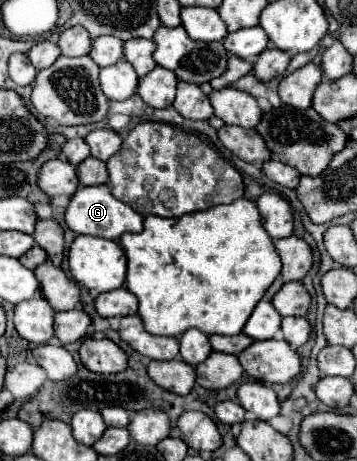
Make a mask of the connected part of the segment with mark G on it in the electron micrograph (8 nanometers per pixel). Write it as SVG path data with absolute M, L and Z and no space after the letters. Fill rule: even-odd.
M100 184L94 188L80 186L76 194L70 198L70 204L66 208L66 224L76 234L90 234L90 236L102 236L108 240L118 240L124 232L142 232L144 230L144 216L138 214L128 204L116 200L112 196L112 190L108 184Z

